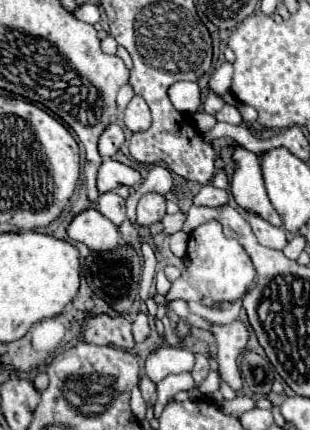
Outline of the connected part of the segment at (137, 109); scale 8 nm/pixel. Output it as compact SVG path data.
M133 96L125 108L123 122L131 132L145 132L151 126L151 110L141 96Z

